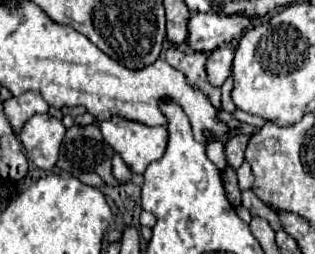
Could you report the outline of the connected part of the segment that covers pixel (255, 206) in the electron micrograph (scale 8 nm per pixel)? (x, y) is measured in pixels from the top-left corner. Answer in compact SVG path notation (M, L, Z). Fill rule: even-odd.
M243 191L241 193L241 203L243 203L243 207L247 207L249 211L251 211L251 215L255 217L263 217L263 219L267 219L269 223L271 223L271 227L277 231L279 229L279 217L253 193L253 191Z

